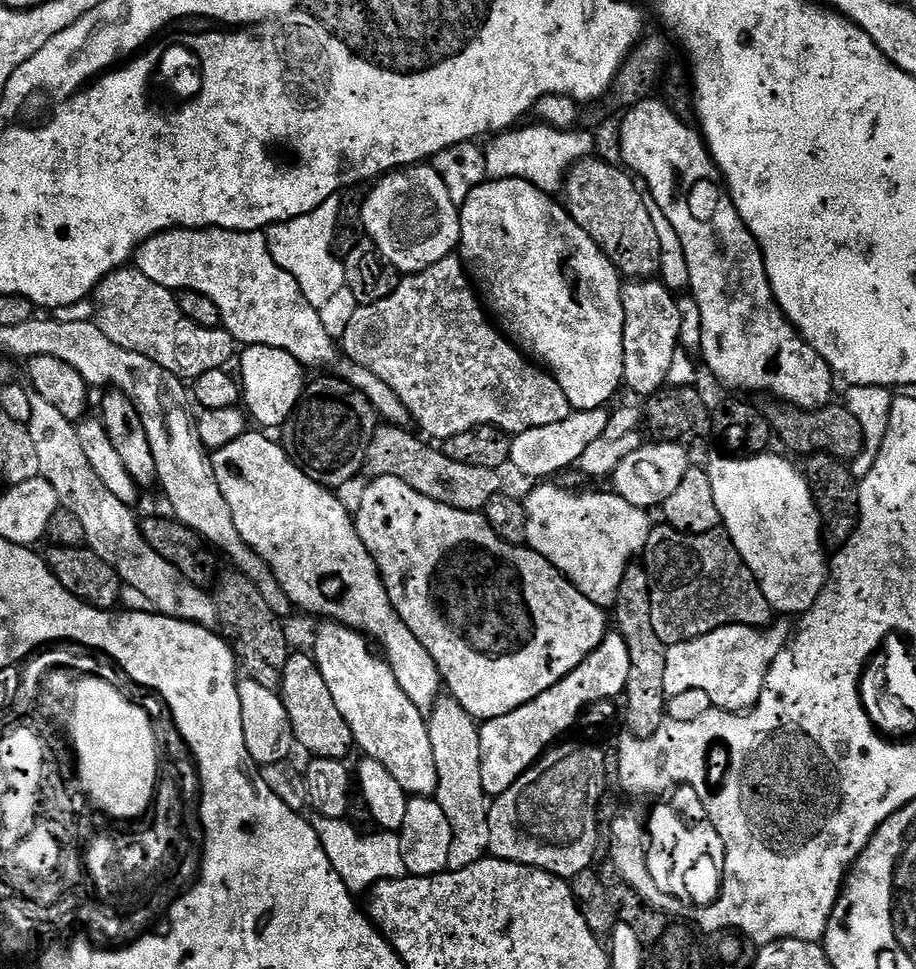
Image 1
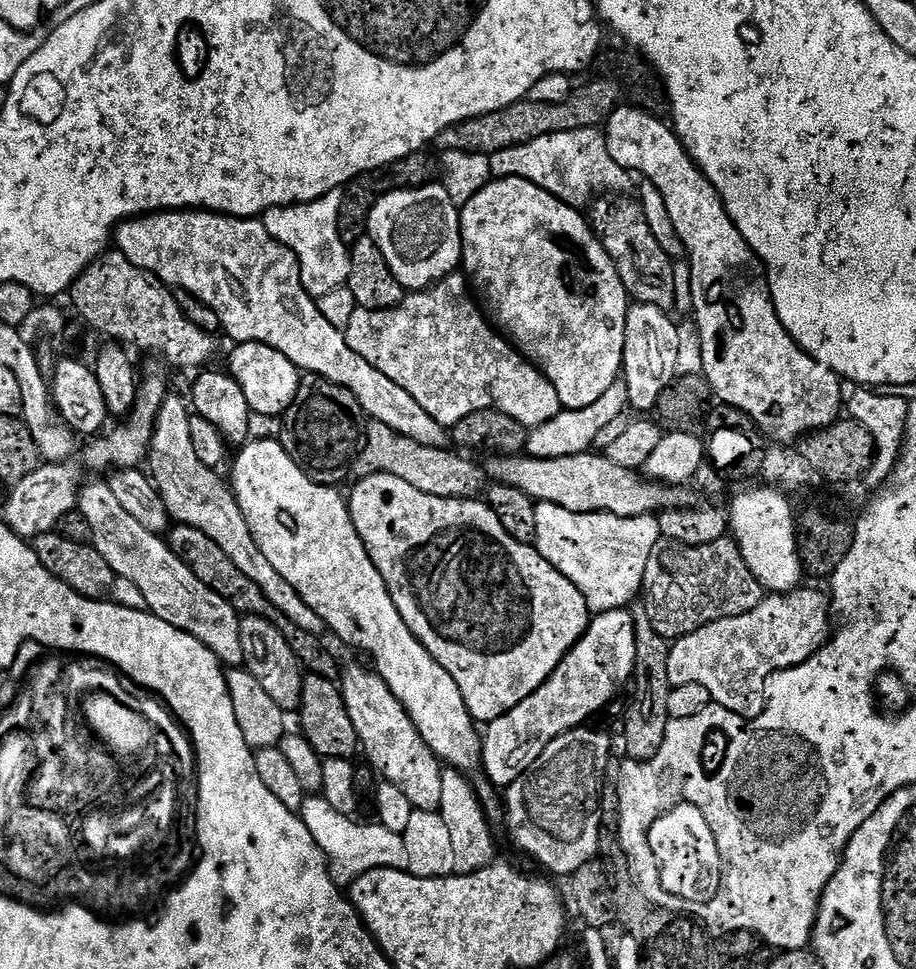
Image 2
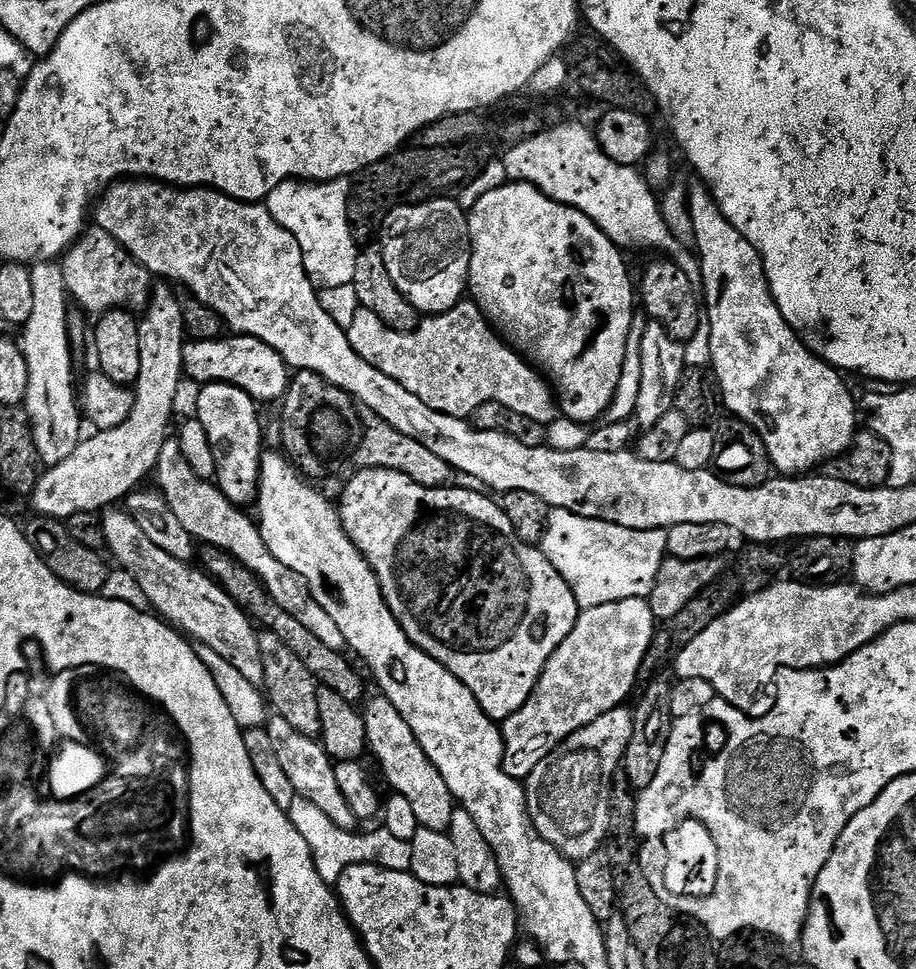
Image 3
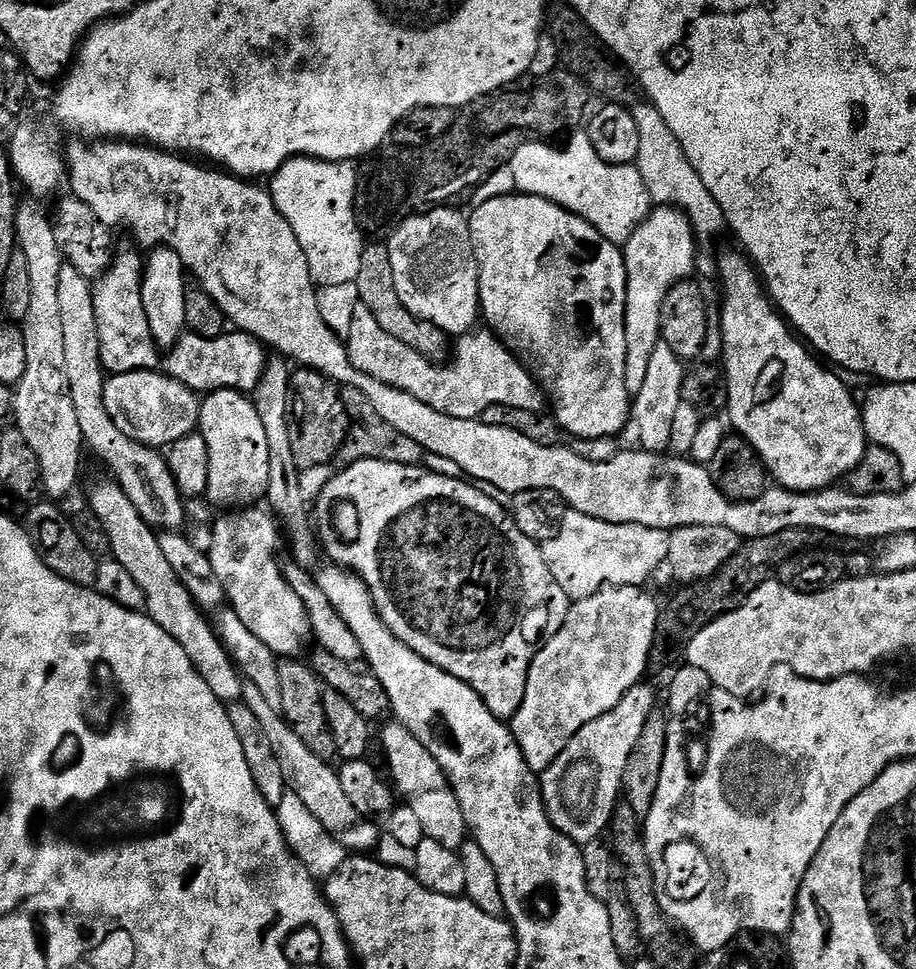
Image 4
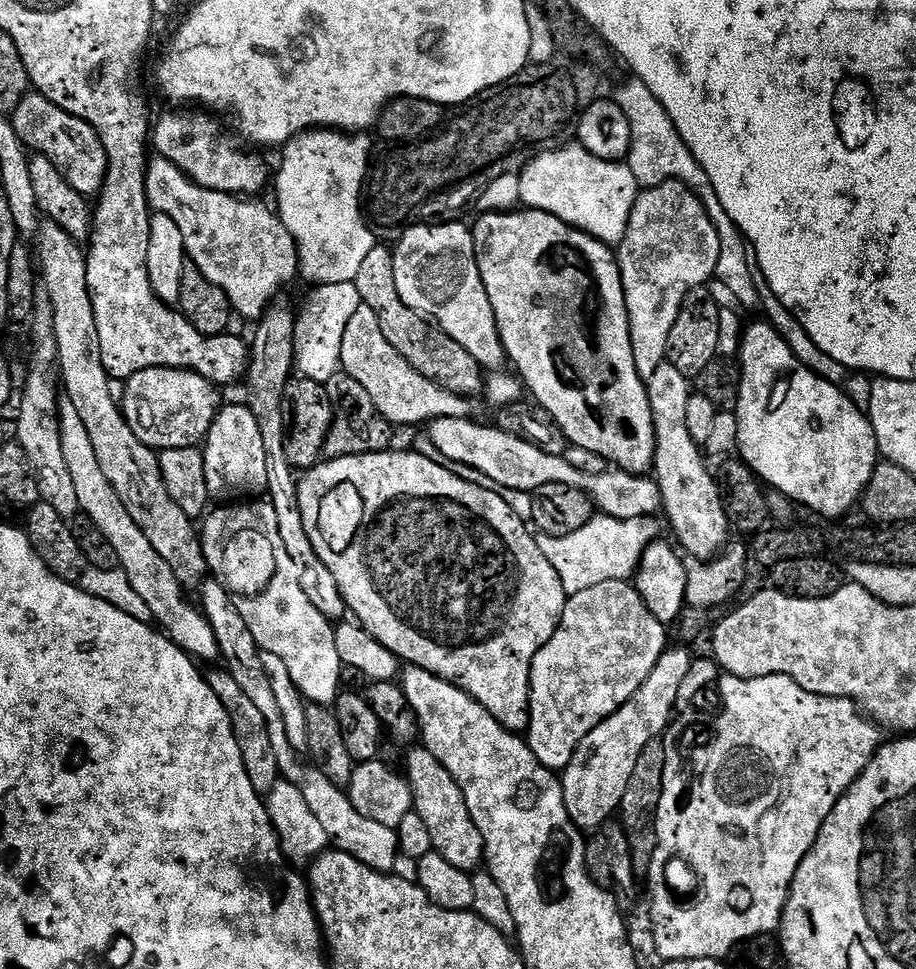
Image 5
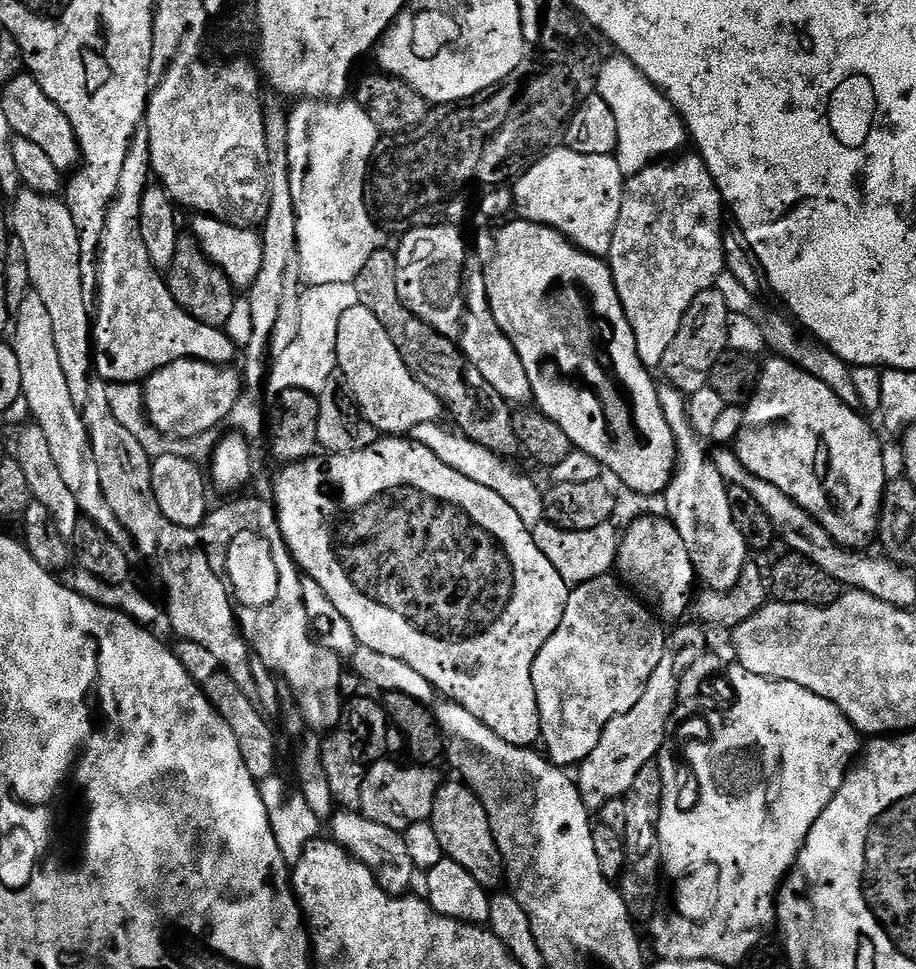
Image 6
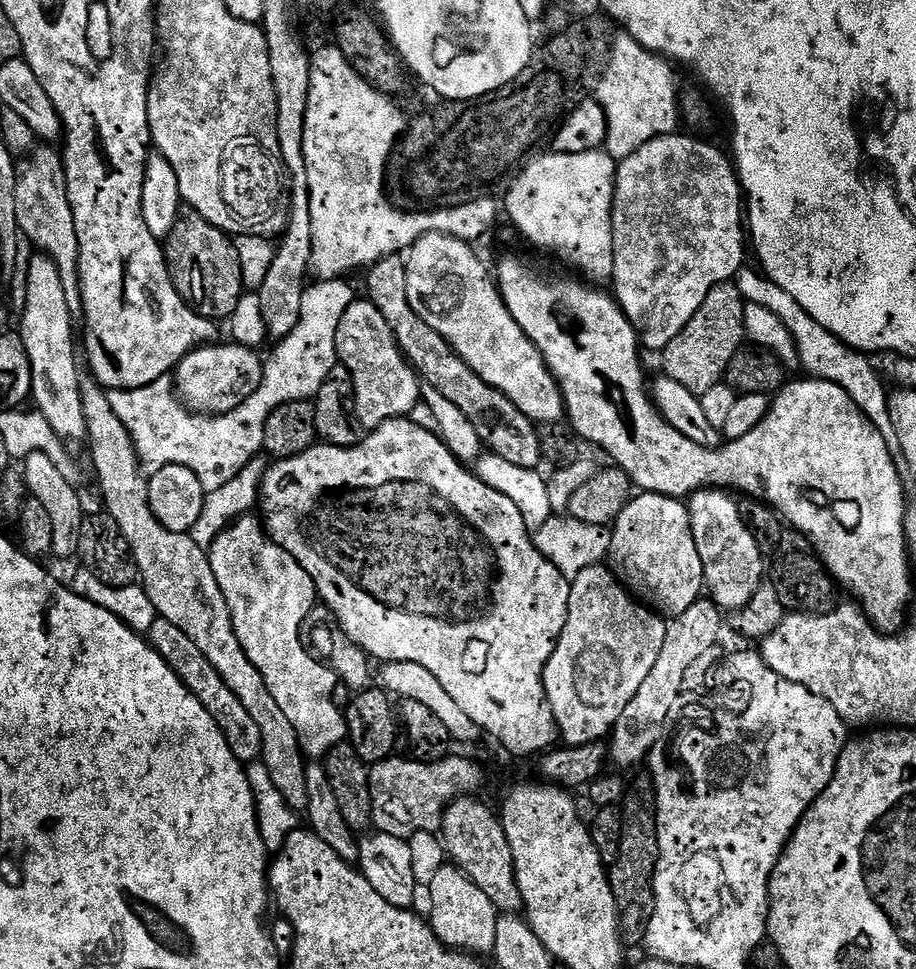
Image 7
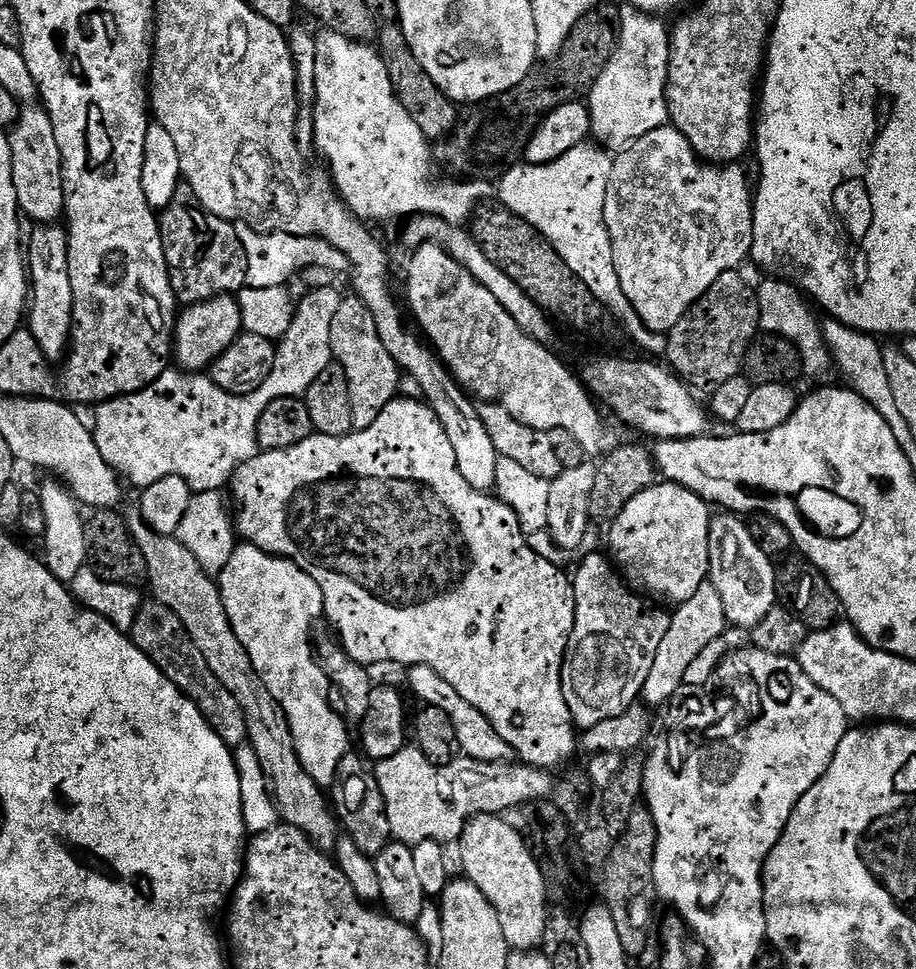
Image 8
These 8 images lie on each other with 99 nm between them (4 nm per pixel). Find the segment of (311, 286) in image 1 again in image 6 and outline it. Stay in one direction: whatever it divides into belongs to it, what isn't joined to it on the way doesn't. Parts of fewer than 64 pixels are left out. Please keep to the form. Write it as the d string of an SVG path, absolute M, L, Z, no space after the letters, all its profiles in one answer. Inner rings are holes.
M352 98L335 102L306 100L297 105L296 109L291 109L288 118L288 169L298 226L300 278L308 286L326 286L330 282L351 284L358 278L362 266L366 266L370 254L385 243L380 233L381 225L374 219L366 203L370 165L382 133L376 129L367 110Z

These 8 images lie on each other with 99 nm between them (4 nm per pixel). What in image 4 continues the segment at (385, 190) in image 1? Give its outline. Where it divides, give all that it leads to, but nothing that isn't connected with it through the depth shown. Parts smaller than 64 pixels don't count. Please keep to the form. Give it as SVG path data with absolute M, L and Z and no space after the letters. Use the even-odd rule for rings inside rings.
M437 206L421 215L410 216L391 229L386 240L390 254L390 266L394 274L394 286L402 306L410 310L419 320L430 322L448 333L449 337L460 338L471 333L481 319L480 291L478 290L478 266L476 247L472 245L472 235L468 220L452 206Z

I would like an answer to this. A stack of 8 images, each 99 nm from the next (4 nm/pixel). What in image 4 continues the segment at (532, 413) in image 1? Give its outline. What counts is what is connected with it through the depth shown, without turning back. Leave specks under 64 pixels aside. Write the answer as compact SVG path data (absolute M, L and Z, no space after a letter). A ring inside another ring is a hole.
M359 304L354 306L354 322L350 322L346 347L350 362L358 370L362 370L362 374L410 394L418 398L418 402L447 416L475 420L490 406L499 404L518 410L544 412L546 396L536 377L491 331L484 330L481 336L476 335L468 334L457 339L456 361L449 368L439 368L429 357L418 354L418 350L398 342L398 338L390 338L390 334L386 334L386 330L378 326L368 307Z

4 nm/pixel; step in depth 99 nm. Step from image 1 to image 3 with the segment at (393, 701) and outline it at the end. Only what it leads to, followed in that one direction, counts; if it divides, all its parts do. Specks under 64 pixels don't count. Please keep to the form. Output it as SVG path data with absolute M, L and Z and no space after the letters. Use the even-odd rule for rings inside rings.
M376 694L376 697L370 700L362 708L368 747L371 755L376 755L376 760L380 763L389 786L392 787L391 791L397 796L406 798L406 802L410 802L414 818L418 818L421 828L447 832L450 818L454 818L458 805L452 799L450 786L446 786L446 778L438 774L426 750L422 750L418 738L414 738L414 730L406 726L406 718L402 718L402 714L394 710L391 702L383 694Z

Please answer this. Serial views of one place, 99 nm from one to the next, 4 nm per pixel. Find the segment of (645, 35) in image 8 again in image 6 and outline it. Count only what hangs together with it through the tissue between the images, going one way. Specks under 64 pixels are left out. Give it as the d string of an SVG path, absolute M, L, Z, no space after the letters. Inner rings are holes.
M612 54L609 60L607 57L601 63L595 95L601 96L606 106L614 110L614 118L618 121L618 146L614 155L624 177L638 174L651 164L679 153L683 149L680 147L689 143L688 129L684 126L684 119L676 113L675 106L626 57Z

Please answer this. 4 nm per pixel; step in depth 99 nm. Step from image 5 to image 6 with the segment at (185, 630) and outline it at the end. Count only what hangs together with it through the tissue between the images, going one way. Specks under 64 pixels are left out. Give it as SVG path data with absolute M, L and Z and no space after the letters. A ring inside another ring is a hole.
M35 290L29 291L26 298L22 298L22 306L14 314L14 331L10 336L10 343L12 349L18 354L18 366L22 366L22 393L26 396L28 402L30 402L31 419L42 430L42 434L46 434L46 442L50 442L50 454L54 457L54 463L58 465L58 470L62 474L63 480L66 482L66 487L70 490L70 494L74 494L74 502L78 502L81 513L87 519L93 520L100 529L114 542L118 542L118 546L122 546L127 549L132 544L132 538L127 530L122 526L122 522L114 514L114 510L110 510L110 502L106 502L106 494L102 494L102 477L98 474L98 462L94 462L94 450L92 449L92 443L90 442L90 434L88 433L88 427L86 422L82 418L82 414L78 410L78 406L74 406L74 397L70 394L70 386L66 382L66 374L62 370L62 358L58 358L58 346L54 344L54 322L50 320L50 313L46 310L46 302L42 300L39 293Z

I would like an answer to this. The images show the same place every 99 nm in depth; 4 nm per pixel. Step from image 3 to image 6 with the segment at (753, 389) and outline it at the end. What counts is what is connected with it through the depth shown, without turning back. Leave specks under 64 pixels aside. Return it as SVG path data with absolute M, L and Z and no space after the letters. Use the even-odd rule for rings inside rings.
M783 358L772 359L776 360L767 361L765 359L763 361L760 380L756 383L756 390L752 393L744 408L742 430L736 435L734 441L736 456L742 462L742 466L746 466L746 470L750 470L750 474L778 486L778 490L782 490L802 510L808 511L842 547L855 550L867 549L867 544L875 536L878 536L878 529L882 524L882 509L890 479L889 473L884 473L884 452L880 449L880 440L872 433L871 426L856 413L857 409L851 404L842 402L842 398L838 398L838 394L834 394L834 390L830 390L830 386L826 386L826 382L818 382L818 378L814 378L809 372L803 372L789 360Z

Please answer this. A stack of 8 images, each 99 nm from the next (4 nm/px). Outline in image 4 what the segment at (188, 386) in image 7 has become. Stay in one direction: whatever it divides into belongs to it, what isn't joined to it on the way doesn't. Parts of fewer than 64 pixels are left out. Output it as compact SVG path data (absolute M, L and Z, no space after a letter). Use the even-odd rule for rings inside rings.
M160 370L109 375L104 381L104 401L106 414L116 420L118 430L147 448L167 449L200 427L201 397Z

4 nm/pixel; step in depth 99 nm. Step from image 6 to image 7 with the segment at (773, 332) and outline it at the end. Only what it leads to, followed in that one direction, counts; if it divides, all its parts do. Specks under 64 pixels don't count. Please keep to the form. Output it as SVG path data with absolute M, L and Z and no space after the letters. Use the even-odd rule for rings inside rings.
M751 266L739 268L734 277L736 288L742 294L744 301L750 304L761 304L766 306L766 310L778 314L778 318L782 318L786 330L790 330L794 338L798 364L808 371L805 373L817 380L834 382L834 386L842 386L842 390L846 390L846 394L850 394L853 402L860 407L864 417L871 420L874 427L882 434L886 446L895 449L898 434L894 431L894 421L890 418L890 406L888 405L890 392L889 389L884 389L884 384L880 381L875 366L868 361L871 359L856 348L846 346L846 342L830 334L826 326L814 322L814 318L810 318L810 314L802 310L802 305L787 290L782 290L782 286L778 286L778 282L765 276L763 271L753 268Z

